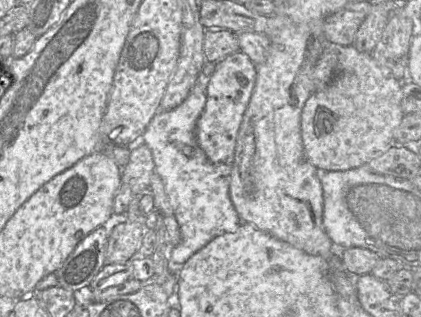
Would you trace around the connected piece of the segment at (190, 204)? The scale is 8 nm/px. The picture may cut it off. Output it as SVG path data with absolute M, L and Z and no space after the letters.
M195 83L189 95L177 107L158 111L143 133L150 148L155 172L161 177L174 215L181 241L172 248L170 261L183 265L194 253L217 236L235 232L241 225L229 194L230 176L222 176L197 143L196 123L206 104L207 83Z

